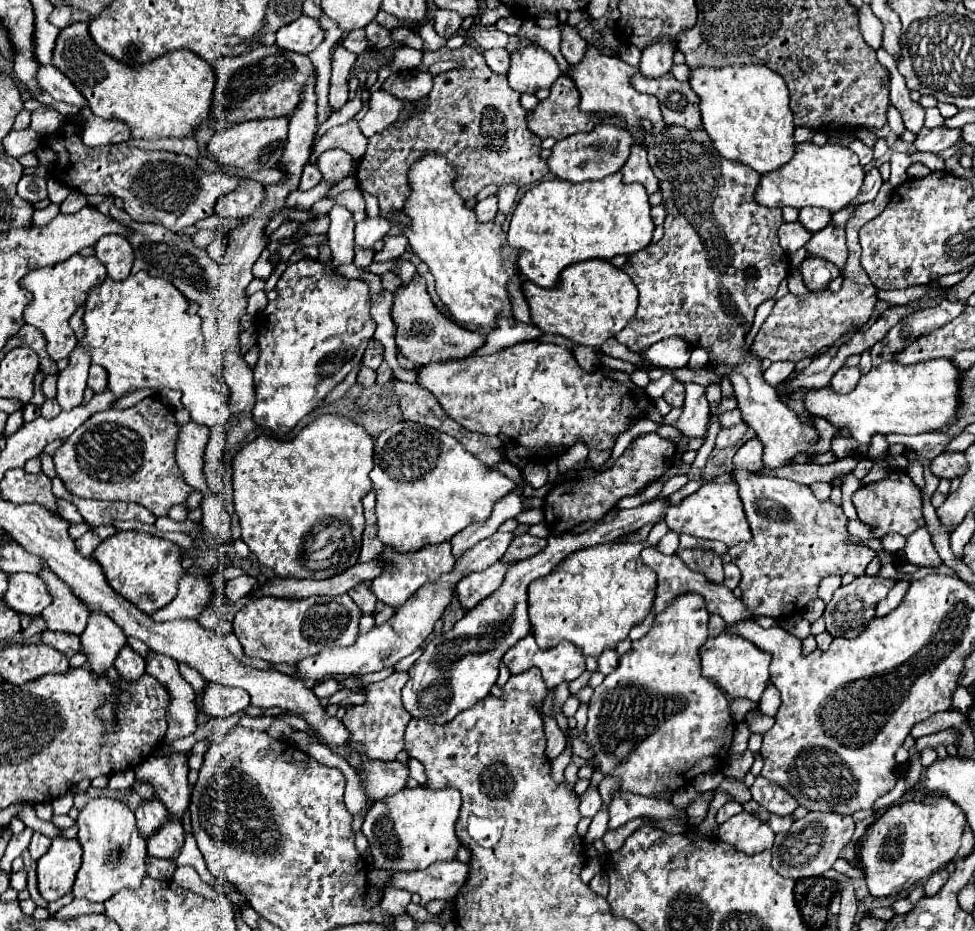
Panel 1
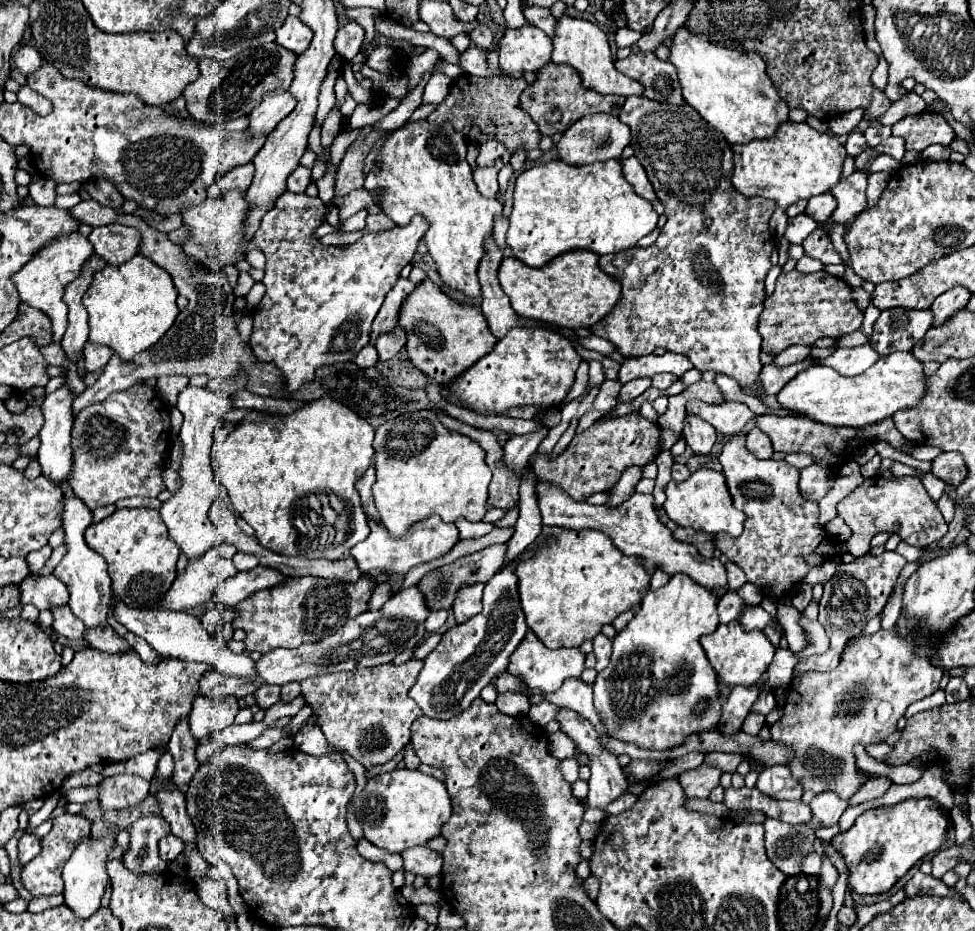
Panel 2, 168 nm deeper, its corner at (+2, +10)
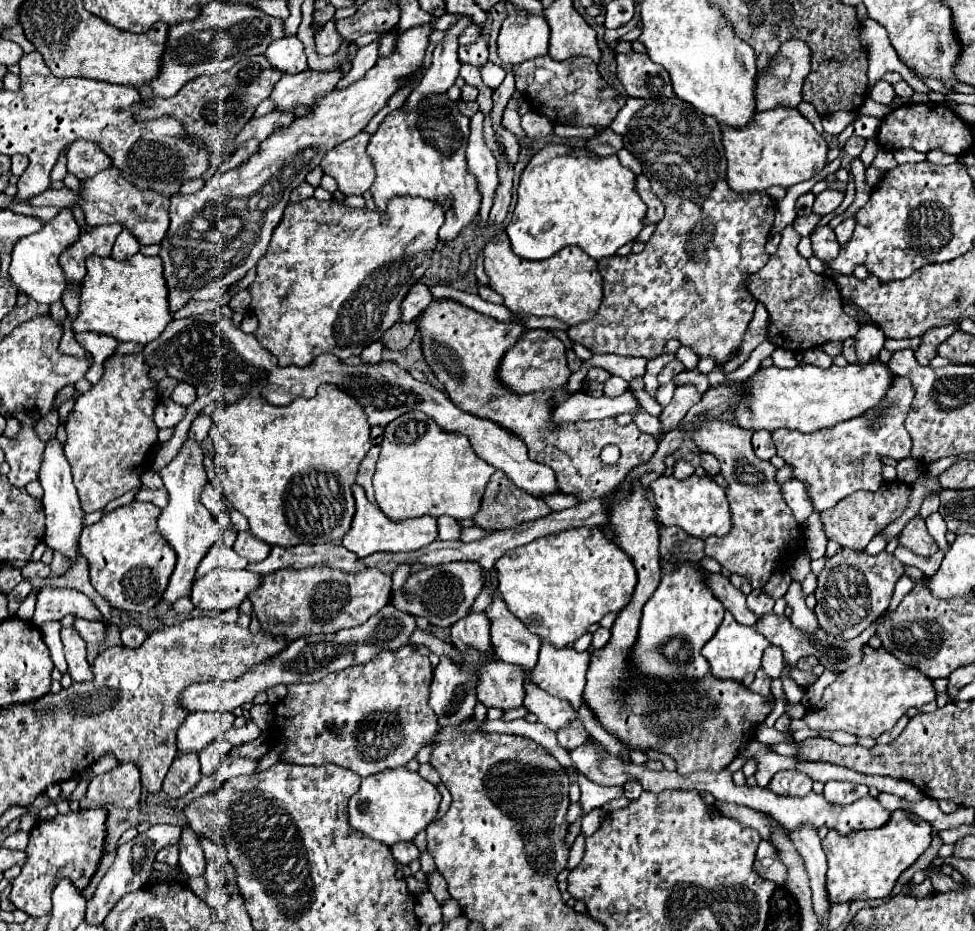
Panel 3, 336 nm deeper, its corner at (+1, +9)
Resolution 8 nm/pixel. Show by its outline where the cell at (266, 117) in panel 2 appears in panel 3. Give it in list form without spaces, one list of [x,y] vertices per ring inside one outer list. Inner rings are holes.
[[[305,70],[301,74],[285,74],[271,92],[271,102],[275,102],[275,108],[281,112],[295,112],[295,108],[307,106],[313,108],[317,104],[317,98],[321,98],[325,92],[331,92],[335,84],[341,80],[341,72],[315,72]]]

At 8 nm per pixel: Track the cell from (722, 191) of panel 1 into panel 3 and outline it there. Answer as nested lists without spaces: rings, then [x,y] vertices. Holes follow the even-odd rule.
[[[673,96],[673,98],[649,98],[649,100],[643,100],[643,98],[627,98],[627,104],[619,110],[617,118],[613,120],[611,128],[623,136],[623,144],[625,148],[641,162],[643,166],[643,174],[649,178],[651,182],[651,190],[659,196],[659,200],[665,204],[665,216],[663,220],[657,224],[653,236],[649,238],[649,242],[645,244],[645,250],[641,254],[627,254],[627,256],[607,256],[607,258],[601,258],[599,260],[599,274],[603,278],[603,302],[601,302],[601,308],[597,312],[597,316],[589,322],[583,322],[579,326],[573,326],[569,328],[569,338],[573,342],[579,342],[583,346],[587,346],[593,354],[619,354],[619,356],[643,356],[647,360],[653,360],[661,354],[663,346],[667,340],[675,338],[681,342],[681,346],[687,346],[687,348],[693,348],[697,352],[699,358],[713,358],[717,364],[725,364],[729,360],[733,360],[737,354],[739,354],[739,348],[741,348],[741,342],[745,338],[745,332],[747,332],[747,326],[753,318],[753,310],[755,310],[755,304],[757,300],[753,298],[753,294],[747,292],[747,284],[745,280],[761,270],[767,260],[769,260],[769,254],[765,254],[763,246],[767,242],[767,236],[771,232],[771,226],[773,226],[773,212],[775,212],[775,202],[769,198],[769,196],[763,196],[763,198],[749,198],[753,193],[737,194],[733,190],[729,190],[727,186],[727,180],[725,180],[725,150],[723,150],[723,144],[721,144],[721,126],[717,124],[717,120],[713,120],[711,116],[703,116],[699,110],[695,110],[691,104],[687,104],[685,100]]]

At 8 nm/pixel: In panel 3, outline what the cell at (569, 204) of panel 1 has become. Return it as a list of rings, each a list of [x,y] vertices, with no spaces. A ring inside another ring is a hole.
[[[549,144],[525,166],[517,196],[517,206],[507,226],[507,234],[511,236],[513,252],[525,260],[545,260],[565,246],[579,246],[591,258],[601,260],[613,256],[621,246],[635,240],[645,226],[645,204],[635,192],[635,174],[621,166],[617,156],[597,158],[587,150]]]

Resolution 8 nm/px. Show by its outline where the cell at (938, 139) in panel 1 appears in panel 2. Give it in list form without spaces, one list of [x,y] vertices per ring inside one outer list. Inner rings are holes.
[[[922,111],[918,115],[906,115],[892,125],[892,135],[902,137],[908,151],[924,151],[928,145],[950,145],[954,141],[954,129],[942,115]]]

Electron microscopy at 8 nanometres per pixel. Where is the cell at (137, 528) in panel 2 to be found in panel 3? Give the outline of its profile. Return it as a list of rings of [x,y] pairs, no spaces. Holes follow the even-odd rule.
[[[131,502],[109,514],[97,524],[85,526],[79,548],[89,562],[89,578],[93,588],[113,606],[129,612],[149,612],[161,602],[169,576],[173,574],[175,556],[169,544],[157,532],[157,516],[161,508],[149,502]]]

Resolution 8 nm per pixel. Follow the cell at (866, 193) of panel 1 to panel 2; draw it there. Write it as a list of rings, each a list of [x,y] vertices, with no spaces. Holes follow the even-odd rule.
[[[856,171],[850,177],[842,179],[830,193],[836,197],[838,207],[832,213],[832,221],[836,223],[848,223],[858,213],[866,209],[866,185],[868,185],[868,173]]]

